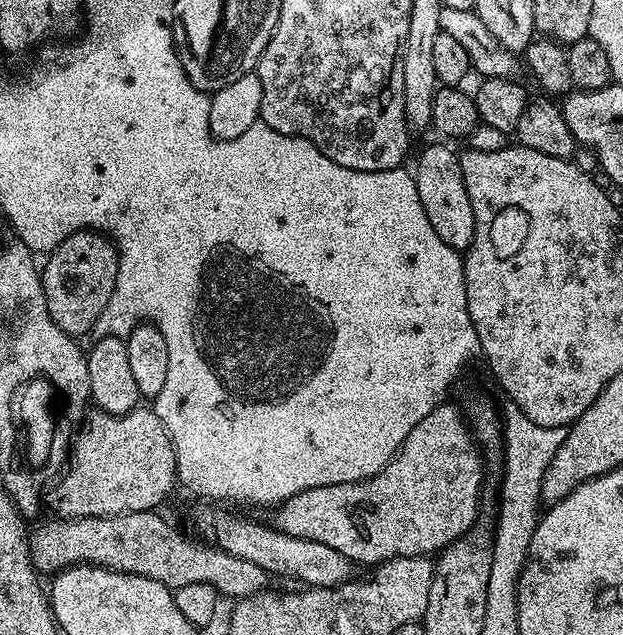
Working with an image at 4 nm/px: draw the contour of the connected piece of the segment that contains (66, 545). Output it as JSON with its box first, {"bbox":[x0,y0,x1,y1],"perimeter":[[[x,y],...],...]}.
{"bbox":[29,510,271,601],"perimeter":[[[156,510],[152,511],[128,511],[122,515],[104,515],[103,517],[83,517],[82,519],[63,519],[60,517],[54,518],[54,523],[45,523],[42,527],[32,528],[29,536],[29,551],[33,554],[33,566],[37,568],[38,572],[56,573],[65,570],[67,567],[76,567],[78,563],[90,563],[93,567],[106,567],[112,571],[122,571],[128,575],[138,575],[139,577],[147,577],[151,581],[159,581],[164,587],[176,589],[183,585],[211,585],[216,589],[218,596],[225,597],[230,595],[230,600],[236,601],[238,599],[246,599],[249,595],[258,595],[260,591],[266,590],[270,586],[271,575],[268,571],[264,571],[259,565],[253,564],[251,561],[243,561],[243,557],[231,557],[231,553],[220,551],[219,548],[212,545],[206,545],[204,542],[196,541],[192,543],[191,540],[185,539],[185,535],[177,527],[172,527],[163,516],[157,515]]]}

